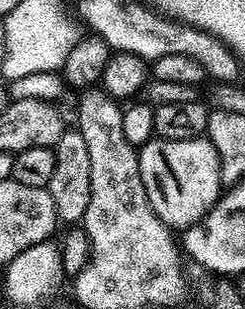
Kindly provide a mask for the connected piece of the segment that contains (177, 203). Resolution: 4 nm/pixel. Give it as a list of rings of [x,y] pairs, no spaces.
[[[206,136],[193,140],[165,140],[154,137],[150,142],[138,147],[138,151],[141,180],[145,184],[149,204],[153,204],[153,212],[157,212],[159,219],[172,228],[186,228],[195,222],[202,222],[221,197],[219,157],[217,148],[213,148],[211,141]]]

